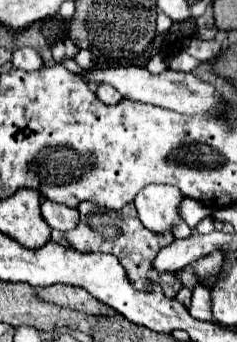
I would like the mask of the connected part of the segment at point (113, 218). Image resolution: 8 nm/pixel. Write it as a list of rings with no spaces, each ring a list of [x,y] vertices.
[[[82,201],[78,203],[78,213],[80,213],[80,223],[78,227],[74,227],[72,231],[66,231],[64,237],[68,241],[70,247],[74,247],[80,253],[112,253],[120,259],[120,263],[124,265],[130,283],[136,289],[146,289],[148,281],[156,281],[162,285],[166,297],[174,297],[178,293],[178,289],[182,287],[182,283],[176,279],[176,273],[158,273],[152,267],[152,261],[156,257],[156,253],[170,245],[174,241],[172,233],[152,233],[148,229],[144,229],[144,225],[140,223],[138,215],[136,215],[136,207],[134,203],[128,203],[122,211],[106,211],[104,207],[98,207],[94,203]]]

